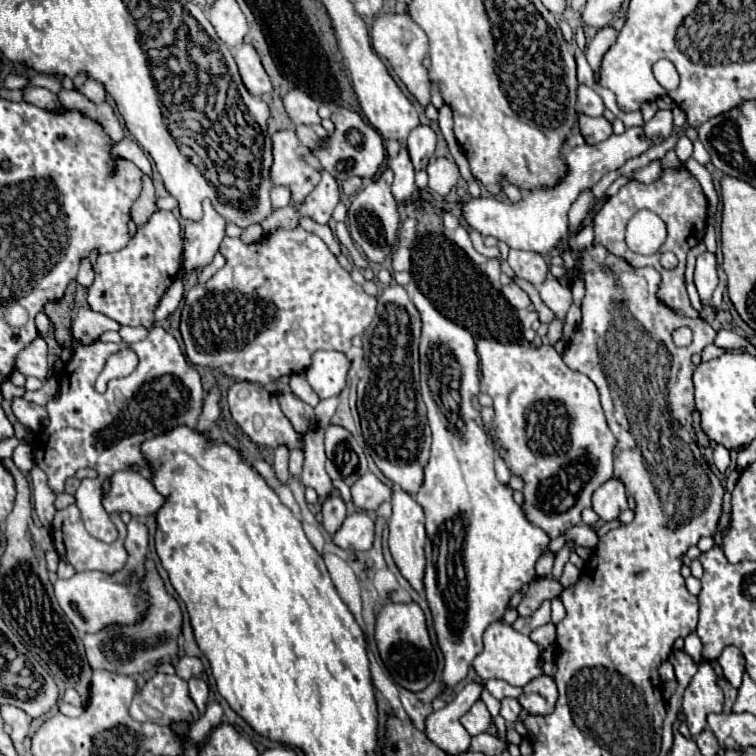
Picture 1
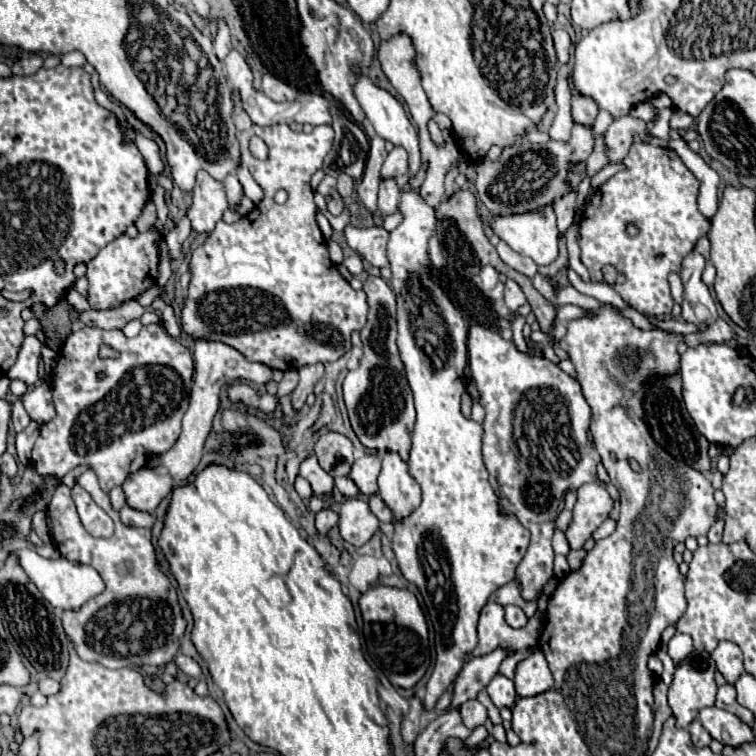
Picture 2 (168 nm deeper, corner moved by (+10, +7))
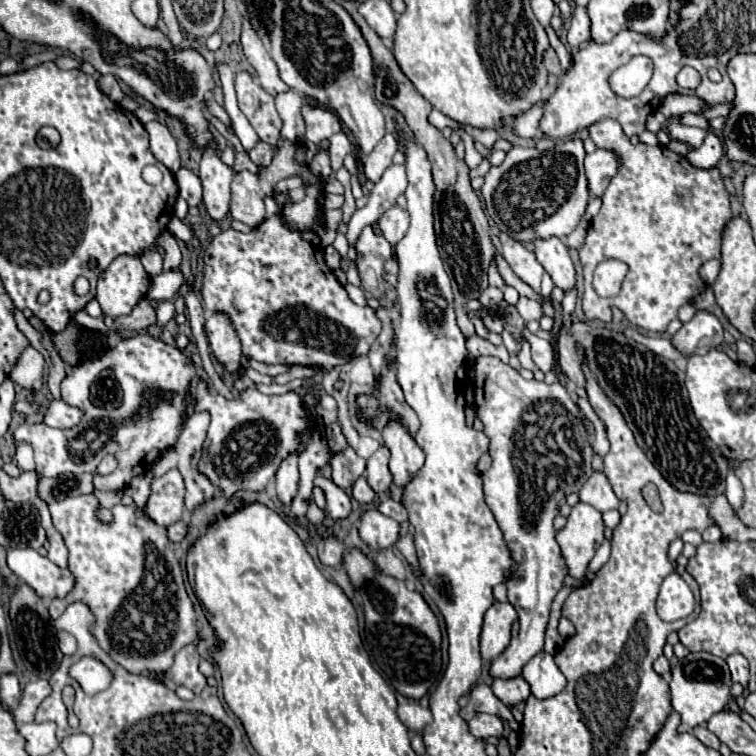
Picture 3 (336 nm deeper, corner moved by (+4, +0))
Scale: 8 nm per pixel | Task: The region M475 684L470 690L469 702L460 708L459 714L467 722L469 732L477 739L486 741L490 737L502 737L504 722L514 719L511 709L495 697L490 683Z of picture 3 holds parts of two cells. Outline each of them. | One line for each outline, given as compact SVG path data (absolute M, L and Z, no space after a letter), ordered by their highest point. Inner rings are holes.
M486 682L486 685L481 685L482 683L475 684L470 690L467 706L460 708L459 711L461 719L469 722L480 711L488 711L490 715L498 715L503 722L514 719L511 709L495 697L490 683Z
M480 711L467 722L469 732L477 739L486 741L490 737L502 737L504 722L498 715L490 715L488 711Z

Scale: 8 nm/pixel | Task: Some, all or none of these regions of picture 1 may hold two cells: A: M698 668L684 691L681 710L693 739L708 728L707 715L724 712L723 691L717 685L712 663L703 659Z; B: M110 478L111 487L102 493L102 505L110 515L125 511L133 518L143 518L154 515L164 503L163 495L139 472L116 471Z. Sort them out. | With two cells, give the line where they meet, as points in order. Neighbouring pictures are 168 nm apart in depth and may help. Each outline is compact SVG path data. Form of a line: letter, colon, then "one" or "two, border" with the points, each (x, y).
A: one
B: one

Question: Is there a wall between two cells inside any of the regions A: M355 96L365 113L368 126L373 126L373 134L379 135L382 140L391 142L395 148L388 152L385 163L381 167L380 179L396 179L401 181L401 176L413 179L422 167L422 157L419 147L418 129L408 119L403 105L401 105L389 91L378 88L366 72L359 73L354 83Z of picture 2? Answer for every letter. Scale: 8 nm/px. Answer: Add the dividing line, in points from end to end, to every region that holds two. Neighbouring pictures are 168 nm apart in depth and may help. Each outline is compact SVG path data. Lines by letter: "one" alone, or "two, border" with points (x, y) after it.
A: two, border (395, 146), (400, 146), (406, 152), (407, 177)

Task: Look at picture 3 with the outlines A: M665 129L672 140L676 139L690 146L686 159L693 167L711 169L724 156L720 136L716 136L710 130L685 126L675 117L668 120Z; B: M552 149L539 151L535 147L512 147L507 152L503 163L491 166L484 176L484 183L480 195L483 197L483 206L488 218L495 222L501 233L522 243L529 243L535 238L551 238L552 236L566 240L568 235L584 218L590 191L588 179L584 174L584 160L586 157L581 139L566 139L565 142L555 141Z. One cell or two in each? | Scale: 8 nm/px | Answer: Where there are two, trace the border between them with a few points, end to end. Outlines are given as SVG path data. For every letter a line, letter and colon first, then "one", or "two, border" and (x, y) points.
A: two, border (707, 130), (702, 143), (696, 148), (690, 148)
B: one

